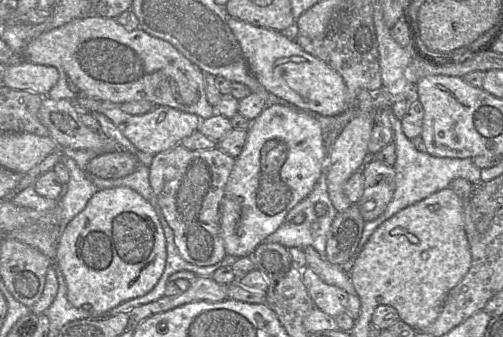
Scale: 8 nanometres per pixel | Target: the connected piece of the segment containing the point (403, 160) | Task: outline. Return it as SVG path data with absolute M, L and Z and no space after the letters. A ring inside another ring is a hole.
M391 114L391 123L394 130L393 143L396 147L396 162L393 165L395 170L395 191L392 200L388 204L385 211L375 220L365 222L361 239L356 247L352 257L343 265L342 269L349 273L360 255L364 245L373 232L386 220L394 216L404 208L419 202L435 192L445 189L449 186L450 182L455 178L464 178L471 182L473 185L479 185L481 181L481 169L479 169L472 161L471 158L448 158L448 157L434 157L427 152L418 151L411 140L406 137L402 130L401 120Z

